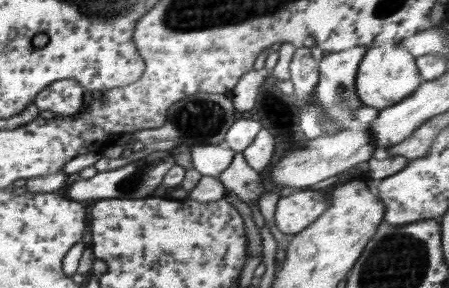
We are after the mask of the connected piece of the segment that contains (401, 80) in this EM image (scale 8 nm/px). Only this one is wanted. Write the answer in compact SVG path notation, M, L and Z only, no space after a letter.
M385 42L371 46L363 55L356 75L356 95L360 97L362 106L383 110L405 101L420 88L422 82L416 56L407 51L401 42Z

